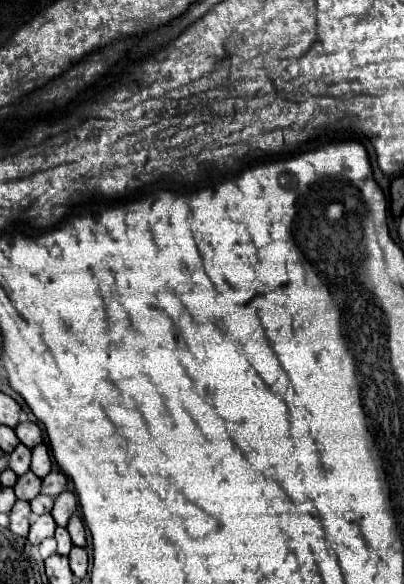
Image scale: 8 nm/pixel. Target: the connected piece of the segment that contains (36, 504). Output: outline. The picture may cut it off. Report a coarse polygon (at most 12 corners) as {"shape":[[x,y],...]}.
{"shape":[[39,494],[31,502],[35,514],[47,514],[53,510],[53,498]]}

